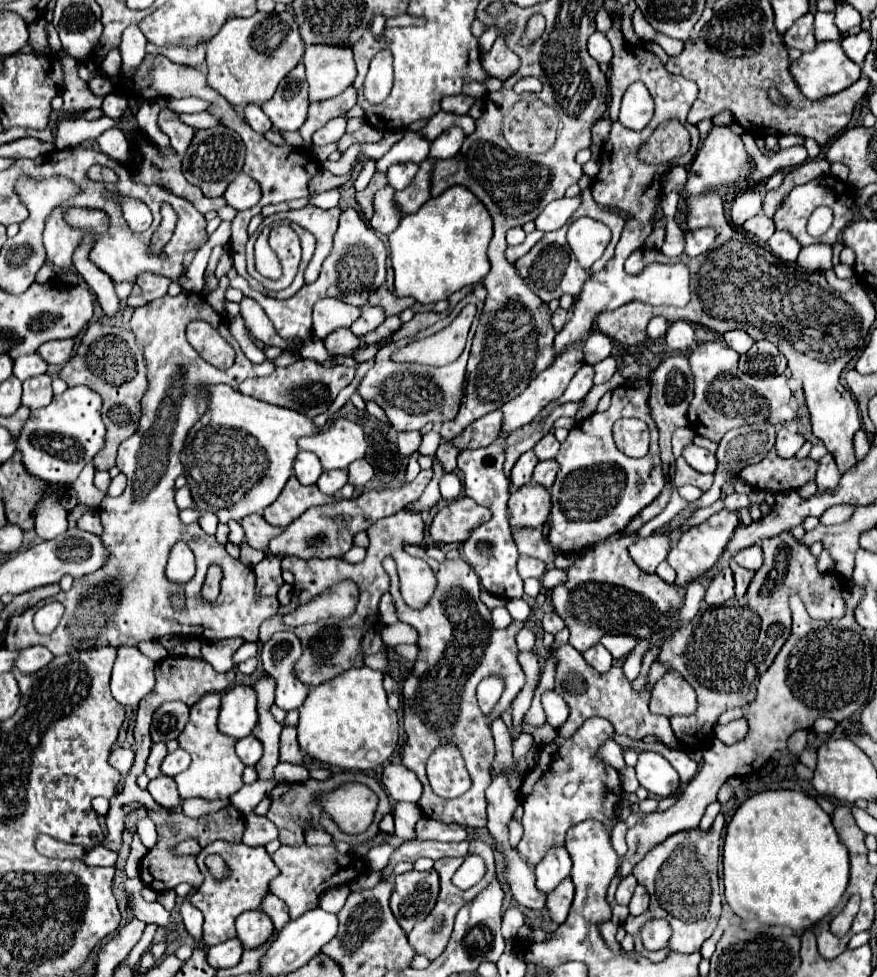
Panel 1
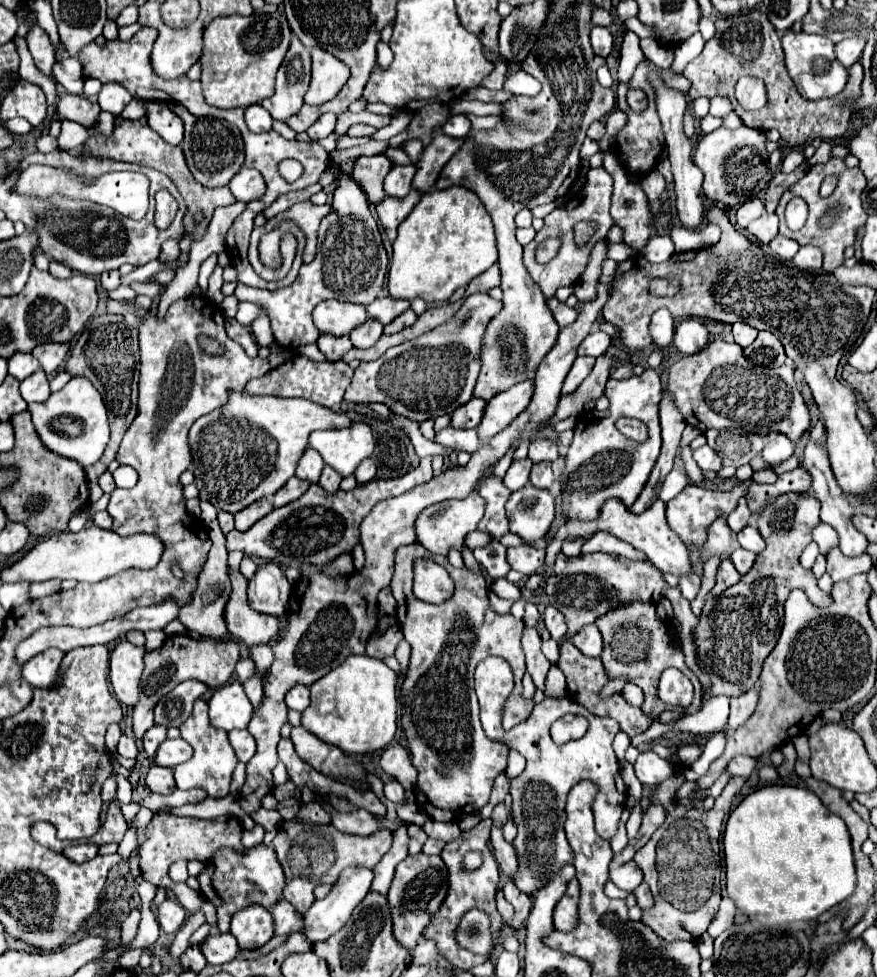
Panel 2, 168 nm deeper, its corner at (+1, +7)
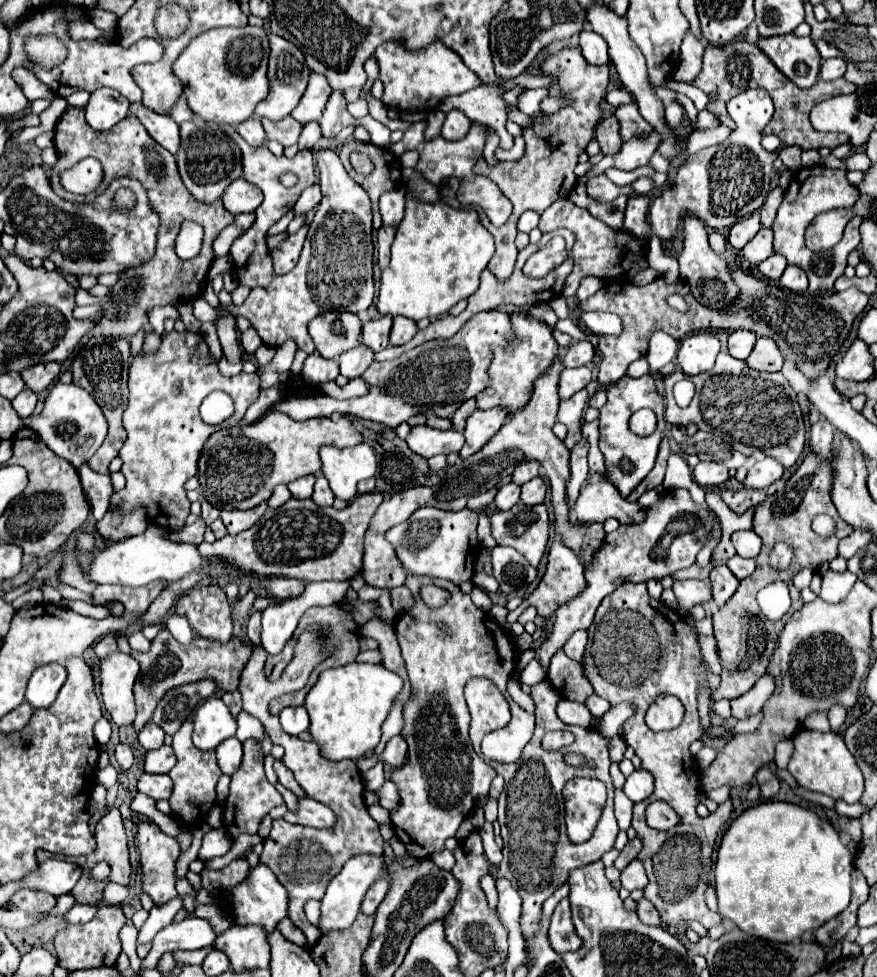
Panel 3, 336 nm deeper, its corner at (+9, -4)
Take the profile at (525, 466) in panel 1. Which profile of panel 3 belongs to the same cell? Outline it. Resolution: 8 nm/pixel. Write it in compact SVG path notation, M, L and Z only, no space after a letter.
M508 482L508 484L504 484L504 486L498 488L498 494L496 494L494 504L496 504L498 510L508 510L508 508L512 508L518 500L520 500L520 486Z

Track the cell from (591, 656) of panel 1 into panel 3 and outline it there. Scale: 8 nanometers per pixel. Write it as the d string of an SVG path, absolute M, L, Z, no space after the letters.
M578 630L572 634L572 638L566 642L564 652L566 656L570 656L572 660L582 660L584 658L584 650L586 650L586 630Z

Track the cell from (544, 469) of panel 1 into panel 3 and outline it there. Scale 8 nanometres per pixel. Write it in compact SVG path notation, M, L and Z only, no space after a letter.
M532 478L528 480L526 484L522 484L522 494L520 494L520 500L526 504L526 506L536 506L536 504L542 504L546 498L546 482L544 478Z

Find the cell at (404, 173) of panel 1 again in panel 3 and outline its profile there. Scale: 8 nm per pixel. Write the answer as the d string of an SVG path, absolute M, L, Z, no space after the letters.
M404 186L396 188L394 192L384 192L380 196L380 214L384 224L400 224L404 218Z

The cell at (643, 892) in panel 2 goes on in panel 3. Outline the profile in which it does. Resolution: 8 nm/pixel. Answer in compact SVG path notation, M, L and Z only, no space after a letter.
M646 898L638 900L636 914L638 914L638 918L640 918L644 924L648 924L648 926L658 926L658 924L660 924L660 914L658 914L658 910L656 910L654 904L650 904L650 900L646 900Z

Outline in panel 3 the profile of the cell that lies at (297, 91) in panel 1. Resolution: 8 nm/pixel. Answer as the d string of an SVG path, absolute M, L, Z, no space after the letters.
M270 34L270 66L268 66L268 80L270 80L270 94L256 106L254 116L256 118L268 118L268 120L282 120L284 116L288 116L300 102L306 84L308 84L308 76L310 76L310 68L304 62L302 52L290 44L288 40Z

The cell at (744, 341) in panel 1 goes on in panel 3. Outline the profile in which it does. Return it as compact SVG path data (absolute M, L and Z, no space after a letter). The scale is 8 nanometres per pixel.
M736 330L728 336L728 352L738 360L746 360L754 348L756 336L748 330Z

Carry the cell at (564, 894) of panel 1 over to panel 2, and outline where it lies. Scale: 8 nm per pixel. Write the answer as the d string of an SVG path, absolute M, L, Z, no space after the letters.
M570 881L566 893L558 901L554 909L554 929L562 933L570 933L578 925L578 897L580 897L580 885L578 881Z

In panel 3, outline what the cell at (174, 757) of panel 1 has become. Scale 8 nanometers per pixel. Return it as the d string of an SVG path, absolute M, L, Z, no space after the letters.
M162 746L158 750L146 752L146 764L144 770L150 774L168 774L170 768L174 768L176 756L172 746Z

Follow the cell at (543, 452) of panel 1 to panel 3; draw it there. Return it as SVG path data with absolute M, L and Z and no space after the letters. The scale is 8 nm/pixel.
M534 460L522 462L522 464L518 464L518 468L514 470L512 480L514 480L516 484L524 484L524 482L528 482L530 478L540 476L540 468L542 468L542 466L540 466L538 462L534 462Z

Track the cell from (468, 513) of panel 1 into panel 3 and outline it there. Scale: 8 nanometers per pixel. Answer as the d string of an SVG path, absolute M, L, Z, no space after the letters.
M418 508L406 522L390 528L386 532L386 540L396 544L396 556L402 562L404 570L418 574L418 576L432 576L444 578L454 584L468 582L474 574L472 564L478 552L478 538L476 538L476 524L478 514L464 508L460 512L444 512L438 508Z

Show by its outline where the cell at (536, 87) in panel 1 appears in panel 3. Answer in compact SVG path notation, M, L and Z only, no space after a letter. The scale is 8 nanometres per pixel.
M538 88L538 90L526 90L522 92L522 96L518 98L518 108L528 114L534 116L540 110L540 100L548 96L548 88Z

